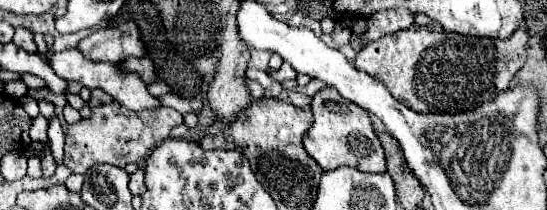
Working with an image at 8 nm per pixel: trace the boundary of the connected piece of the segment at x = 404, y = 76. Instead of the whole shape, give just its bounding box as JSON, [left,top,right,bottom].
[355,23,529,113]

